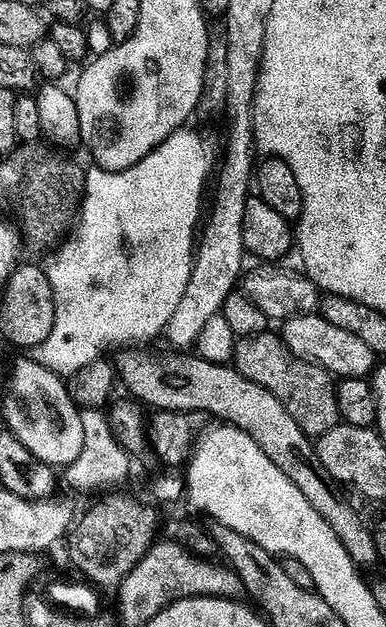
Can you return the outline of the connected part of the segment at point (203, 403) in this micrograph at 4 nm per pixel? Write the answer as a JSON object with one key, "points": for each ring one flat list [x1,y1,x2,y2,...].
{"points":[[128,351,124,355,125,357,118,361,118,373,123,384,125,381,129,391,137,397,135,398,137,402,145,401,146,404,153,405,153,410,169,413,193,415,209,413,210,416,216,417,212,419,223,419,229,425,237,425,240,429,244,429,263,447,265,455,308,496,308,502,323,517,332,517,332,509,336,509,336,505,328,505,328,485,320,485,320,476,324,473,312,473,312,469,324,469,322,459,318,459,316,454,313,438,305,435,302,427,298,427,294,415,290,415,284,404,273,393,266,391,266,387,258,387,258,383,246,379,246,375,239,373,231,364,208,362,199,355,193,357,174,355,178,357,164,357,161,361,155,361,152,357,143,357,140,351]]}

